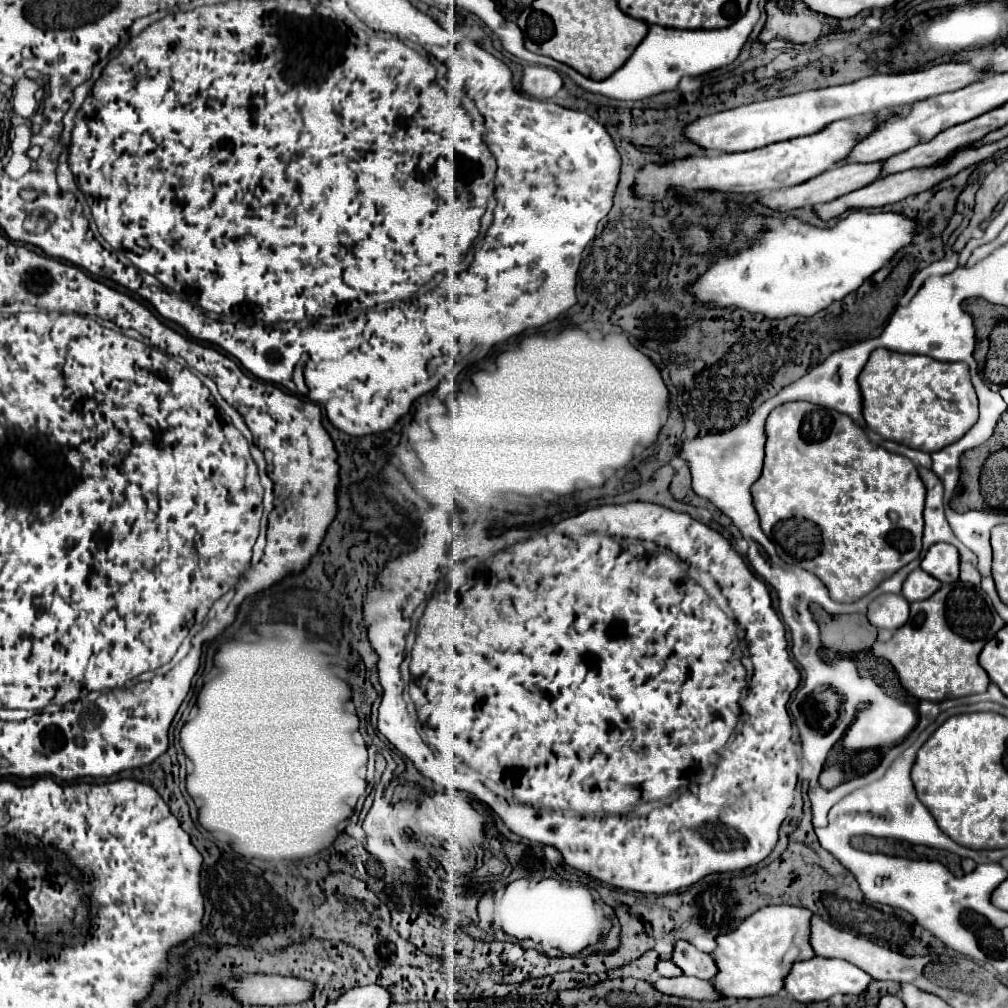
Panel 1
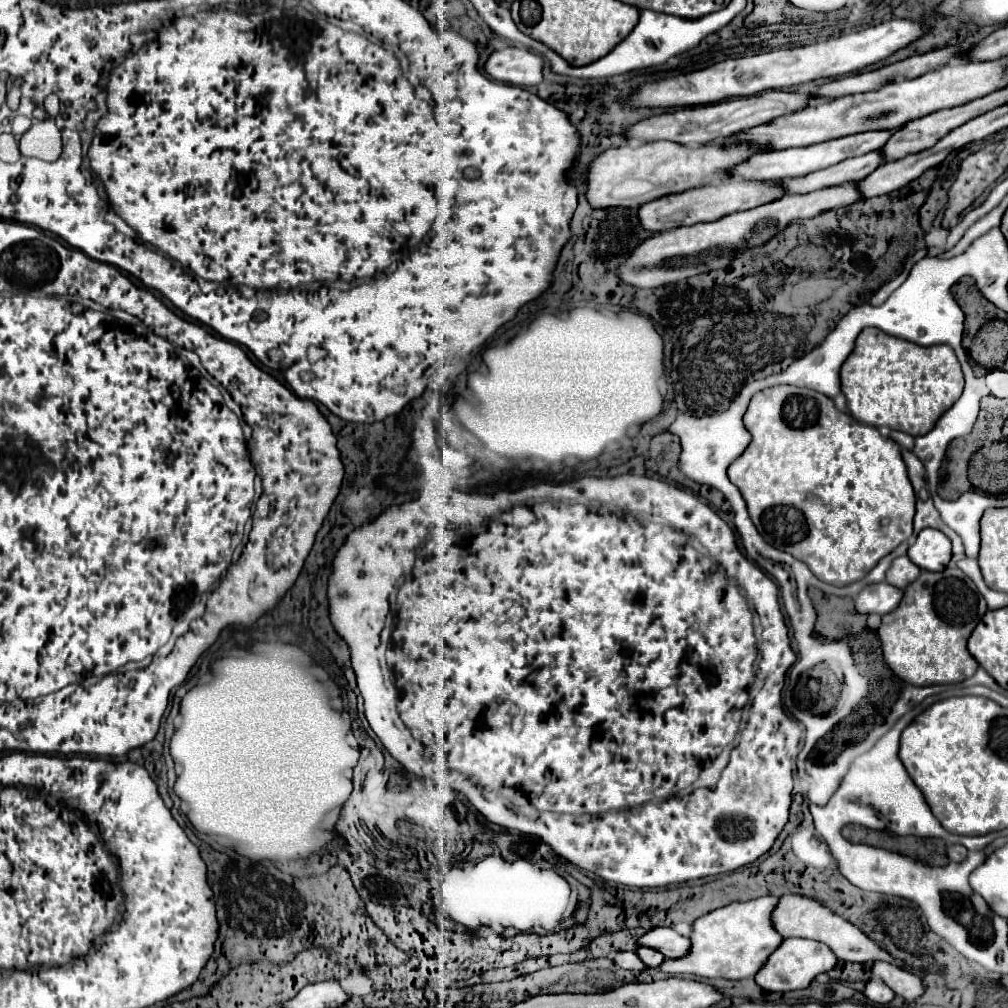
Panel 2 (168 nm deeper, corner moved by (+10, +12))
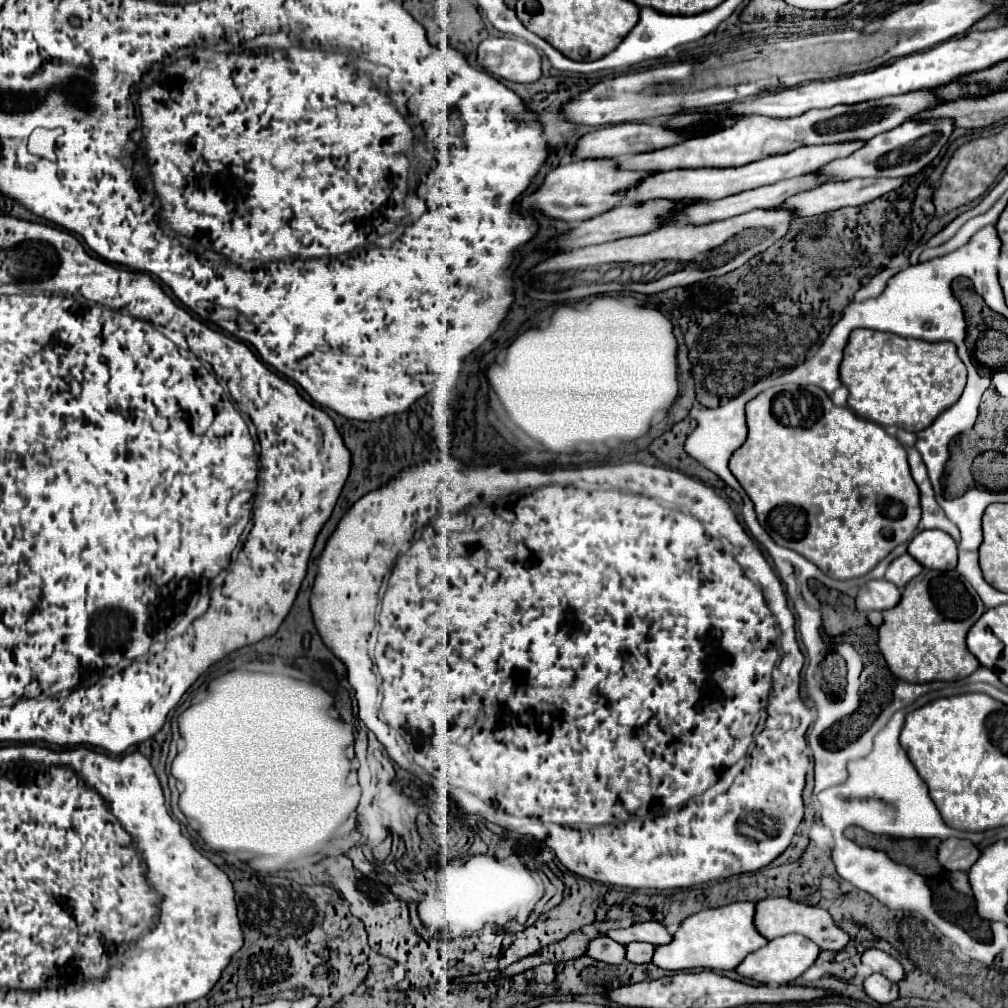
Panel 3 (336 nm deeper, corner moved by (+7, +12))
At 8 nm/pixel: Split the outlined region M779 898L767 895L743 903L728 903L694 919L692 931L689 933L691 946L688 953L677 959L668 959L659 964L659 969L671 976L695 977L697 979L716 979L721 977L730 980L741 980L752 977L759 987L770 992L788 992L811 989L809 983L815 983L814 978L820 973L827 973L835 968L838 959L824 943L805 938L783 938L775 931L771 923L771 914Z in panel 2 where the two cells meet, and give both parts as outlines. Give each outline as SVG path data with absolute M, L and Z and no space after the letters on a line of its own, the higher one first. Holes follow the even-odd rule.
M767 895L758 897L753 900L747 900L743 903L733 902L728 903L725 907L720 907L708 913L704 913L694 919L692 931L689 933L691 946L688 946L688 953L679 956L677 959L668 959L659 964L659 969L671 976L695 977L697 979L716 979L721 977L730 980L741 980L746 977L754 977L756 971L759 971L760 966L767 961L767 958L783 941L783 936L775 931L771 923L771 914L775 909L779 898Z
M783 938L779 947L767 958L767 961L756 971L753 979L759 987L770 992L788 992L811 989L809 983L820 973L827 973L835 968L838 959L824 943L805 938Z

